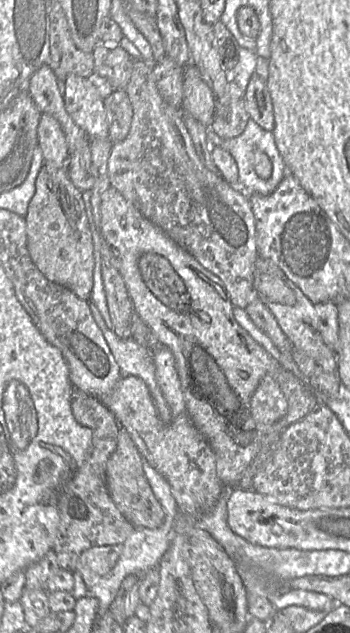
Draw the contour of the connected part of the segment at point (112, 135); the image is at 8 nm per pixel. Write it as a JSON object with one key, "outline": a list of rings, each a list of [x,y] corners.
{"outline":[[[114,90],[103,99],[106,110],[109,138],[113,143],[123,141],[131,127],[133,108],[124,90]]]}

